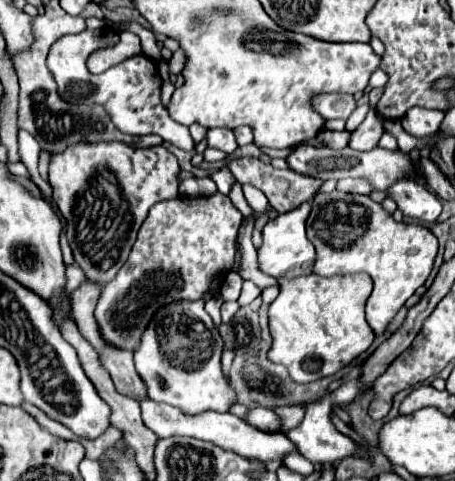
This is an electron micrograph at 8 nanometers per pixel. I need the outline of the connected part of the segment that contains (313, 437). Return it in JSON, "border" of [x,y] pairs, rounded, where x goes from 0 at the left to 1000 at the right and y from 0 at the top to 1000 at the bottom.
{"border":[[[789,786],[767,790],[763,798],[754,798],[749,807],[741,807],[736,815],[727,815],[719,827],[710,827],[705,836],[679,840],[670,848],[670,873],[631,898],[631,911],[653,927],[653,936],[688,965],[714,965],[714,960],[745,960],[763,948],[807,948],[807,940],[798,931],[789,931],[771,911],[754,906],[727,877],[727,840],[745,836],[745,832],[776,832],[785,823],[789,811]]]}

